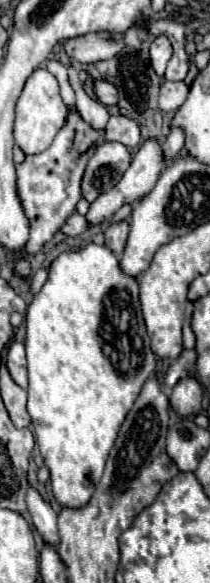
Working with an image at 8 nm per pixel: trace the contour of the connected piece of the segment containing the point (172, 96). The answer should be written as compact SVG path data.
M164 80L160 86L160 110L174 112L182 106L188 96L188 86L184 82L168 82Z

